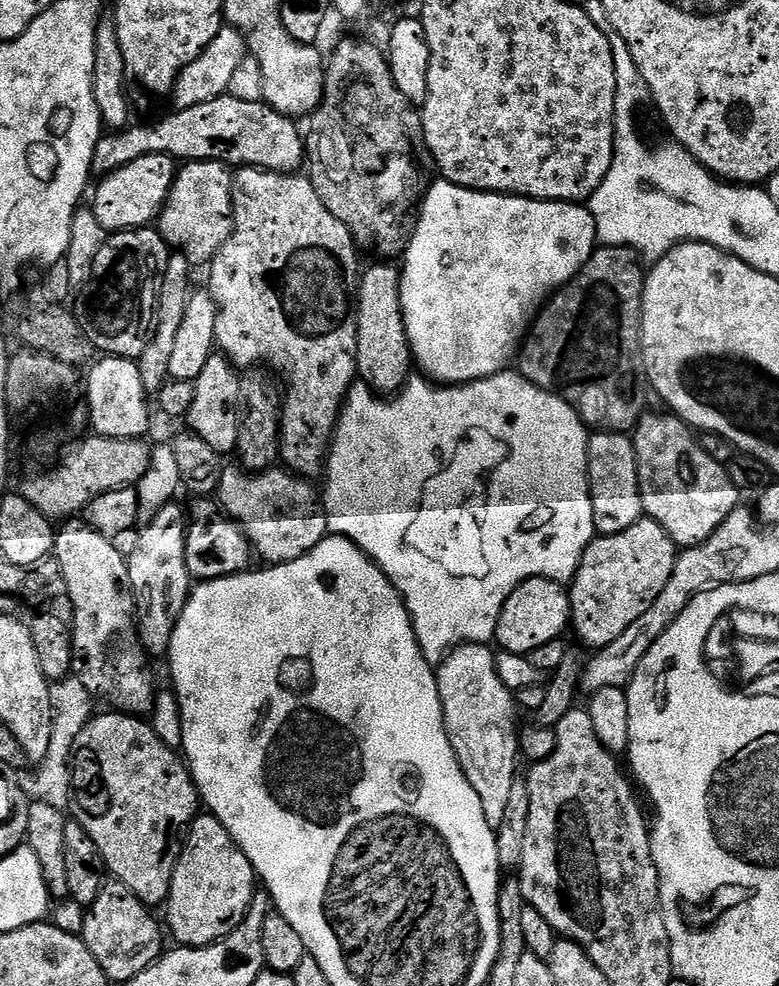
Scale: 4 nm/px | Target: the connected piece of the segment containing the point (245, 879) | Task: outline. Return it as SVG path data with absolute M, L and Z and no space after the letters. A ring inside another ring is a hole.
M201 814L192 821L190 827L187 829L186 837L188 841L185 842L184 848L179 849L176 857L176 869L172 875L172 885L170 886L170 894L166 901L166 909L168 908L168 924L170 929L170 936L176 939L175 943L180 946L187 946L190 948L204 948L208 944L216 944L219 940L224 940L233 932L234 929L241 924L246 918L250 902L254 898L254 894L258 891L258 877L256 872L252 869L252 863L246 858L246 854L236 844L234 838L230 838L230 834L226 830L226 826L222 826L222 822L218 822L218 818L211 814Z

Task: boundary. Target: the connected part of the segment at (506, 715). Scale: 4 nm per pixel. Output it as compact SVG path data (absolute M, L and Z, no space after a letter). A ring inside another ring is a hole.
M460 644L449 651L442 663L435 669L435 674L450 746L454 746L454 754L462 770L482 802L486 822L490 822L490 826L496 829L502 826L502 817L510 798L510 786L518 778L516 759L519 761L522 753L520 732L518 727L516 728L516 712L518 713L516 698L509 688L502 686L502 678L498 678L496 669L496 652L490 649L488 644Z

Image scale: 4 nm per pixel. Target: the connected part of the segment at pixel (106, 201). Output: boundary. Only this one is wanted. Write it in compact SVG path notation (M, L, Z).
M146 154L142 158L134 158L126 166L114 170L103 177L92 196L90 207L98 218L98 226L104 228L105 233L125 232L131 228L149 227L159 217L161 209L170 190L176 181L178 171L177 161L162 154Z

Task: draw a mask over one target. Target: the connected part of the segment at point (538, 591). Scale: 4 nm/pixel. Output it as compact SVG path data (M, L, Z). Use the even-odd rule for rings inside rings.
M541 576L523 580L502 606L496 623L495 643L500 644L505 652L527 657L545 642L561 639L565 635L563 632L569 631L571 618L570 598L565 585Z

